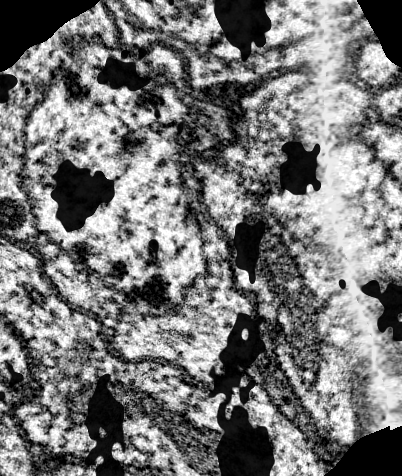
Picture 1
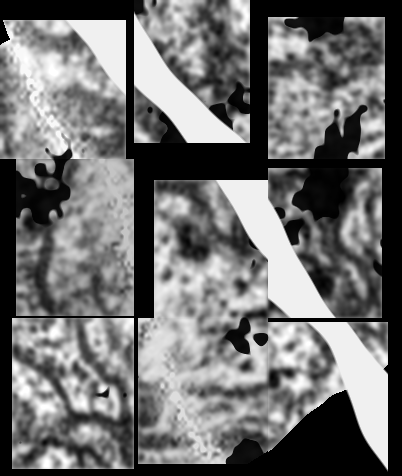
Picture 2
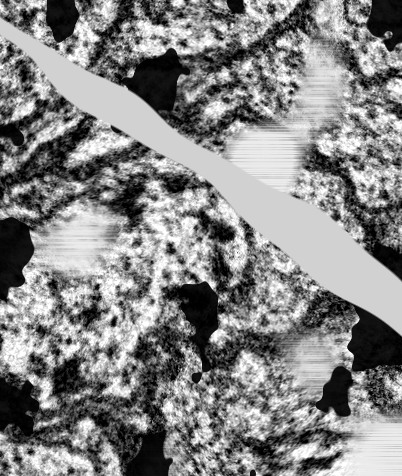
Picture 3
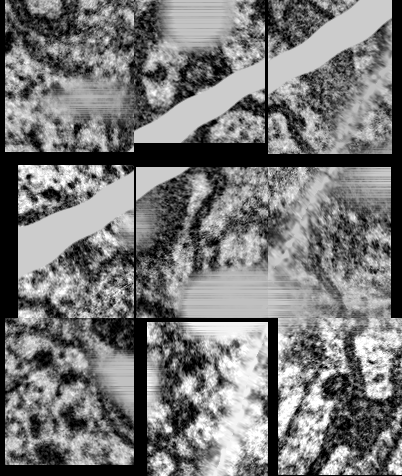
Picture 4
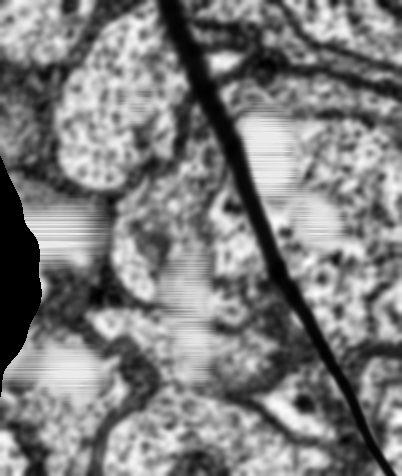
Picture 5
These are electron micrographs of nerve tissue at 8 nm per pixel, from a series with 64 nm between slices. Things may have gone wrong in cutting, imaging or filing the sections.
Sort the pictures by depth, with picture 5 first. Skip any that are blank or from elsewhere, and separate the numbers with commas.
5, 3, 2, 1, 4

